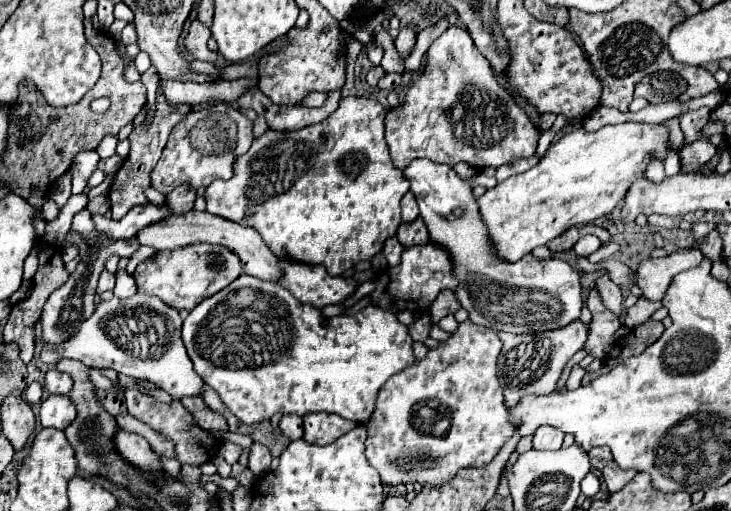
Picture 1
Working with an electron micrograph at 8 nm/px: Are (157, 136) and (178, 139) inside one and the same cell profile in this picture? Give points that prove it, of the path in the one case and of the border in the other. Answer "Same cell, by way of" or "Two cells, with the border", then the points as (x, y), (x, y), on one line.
Two cells, with the border (151, 187), (151, 170), (161, 159), (163, 148), (167, 145), (167, 140), (173, 126), (192, 110)

